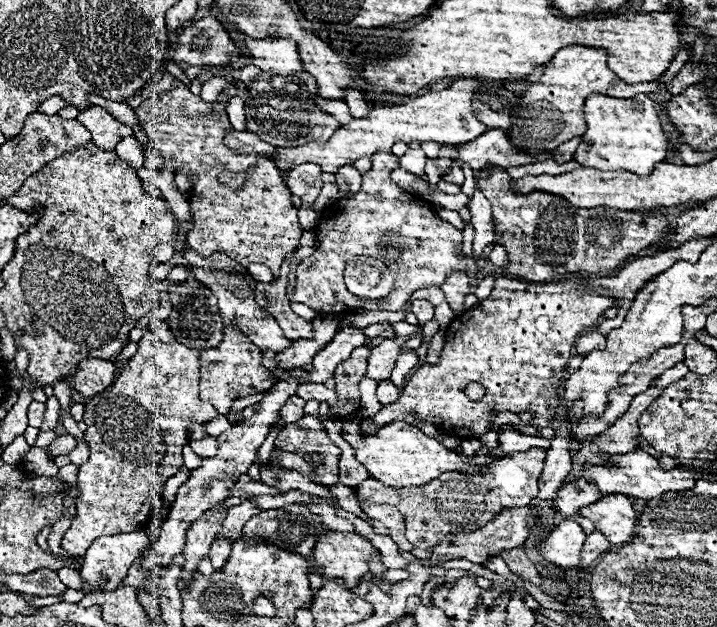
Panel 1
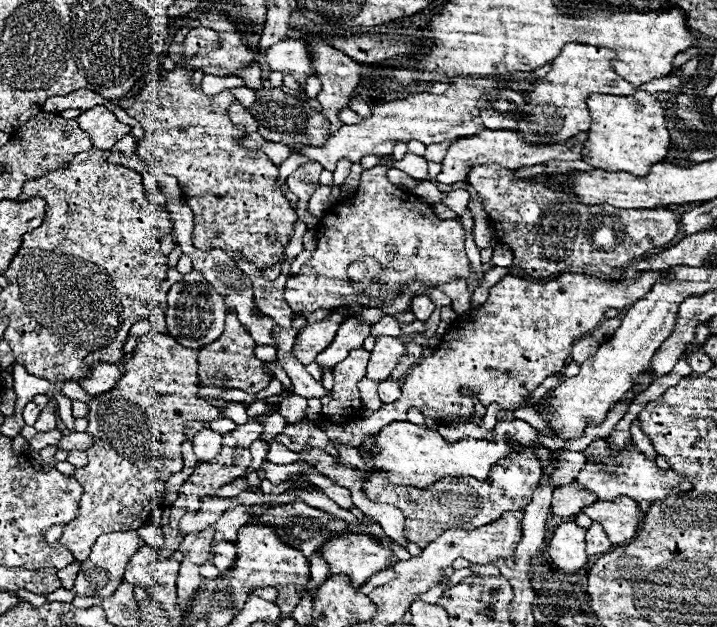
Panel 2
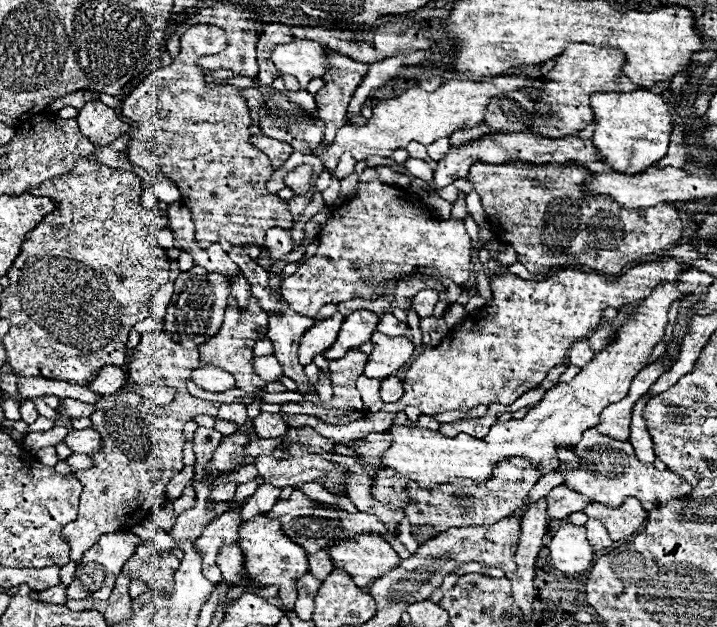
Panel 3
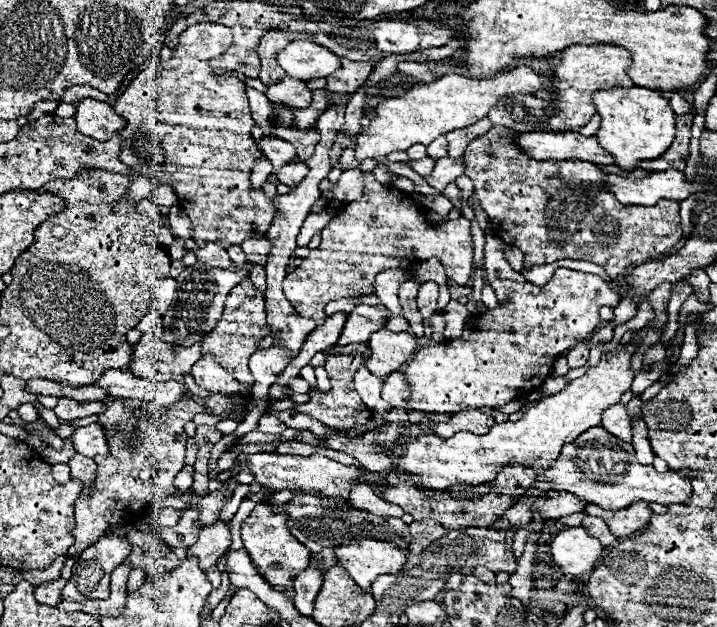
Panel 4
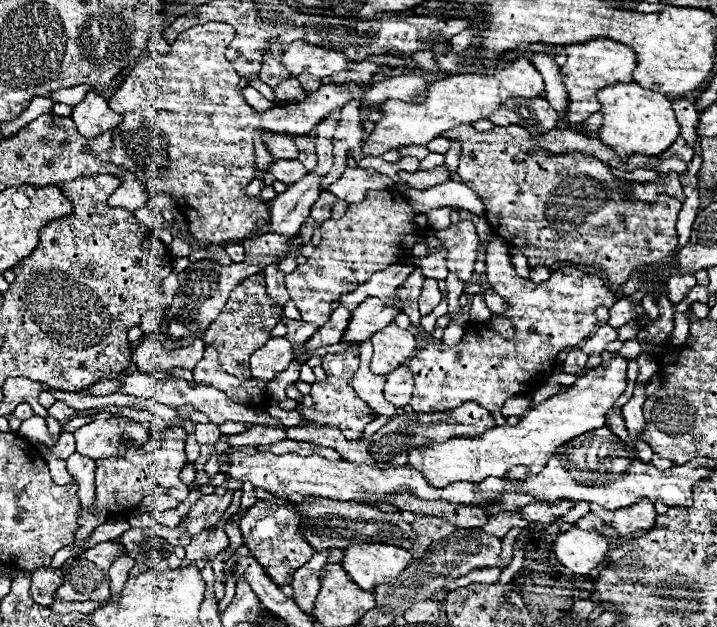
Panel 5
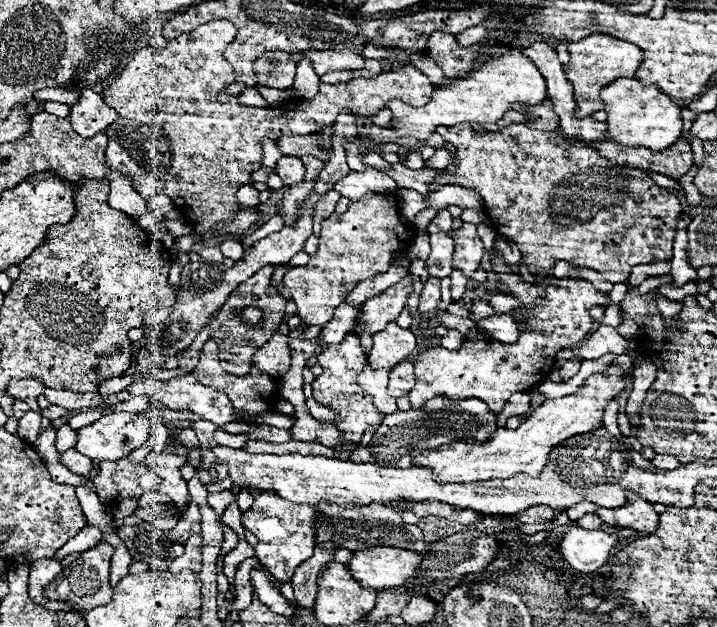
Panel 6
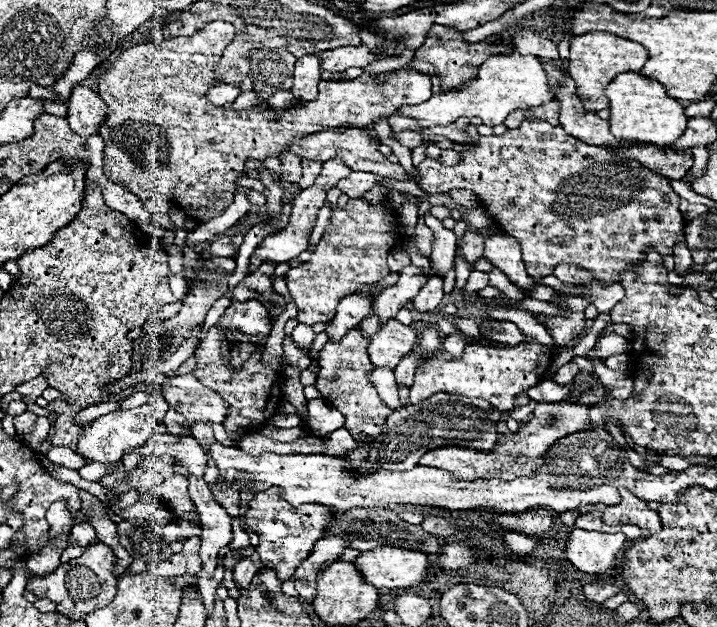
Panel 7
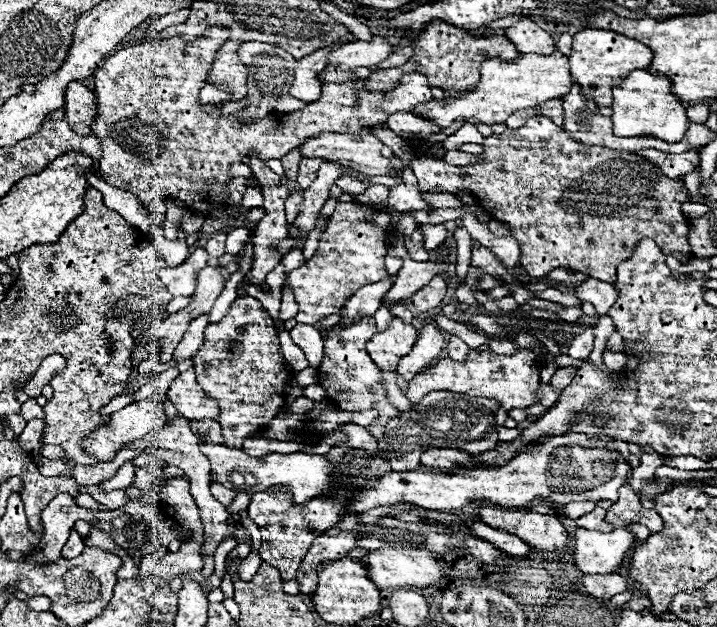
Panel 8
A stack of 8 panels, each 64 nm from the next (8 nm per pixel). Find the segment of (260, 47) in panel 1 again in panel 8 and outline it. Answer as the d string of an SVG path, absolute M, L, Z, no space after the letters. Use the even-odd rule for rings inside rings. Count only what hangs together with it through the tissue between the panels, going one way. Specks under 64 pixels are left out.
M372 36L372 40L356 40L340 46L328 56L330 66L342 66L344 70L356 70L360 66L376 66L392 54L392 44L384 36Z

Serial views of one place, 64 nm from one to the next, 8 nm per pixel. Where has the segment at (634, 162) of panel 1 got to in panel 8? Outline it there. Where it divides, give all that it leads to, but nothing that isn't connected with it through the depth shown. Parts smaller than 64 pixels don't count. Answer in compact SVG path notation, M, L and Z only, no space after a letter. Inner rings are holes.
M634 70L618 86L612 88L612 122L616 136L656 136L664 142L680 142L688 130L686 108L672 94L672 84L666 76L656 76L646 70Z

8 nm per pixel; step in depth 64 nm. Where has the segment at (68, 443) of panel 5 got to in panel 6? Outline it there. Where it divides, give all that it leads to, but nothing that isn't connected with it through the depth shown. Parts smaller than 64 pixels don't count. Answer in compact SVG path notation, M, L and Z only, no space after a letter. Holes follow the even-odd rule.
M66 422L56 430L56 450L58 452L64 452L68 448L74 448L76 440L78 440L78 432L72 430Z

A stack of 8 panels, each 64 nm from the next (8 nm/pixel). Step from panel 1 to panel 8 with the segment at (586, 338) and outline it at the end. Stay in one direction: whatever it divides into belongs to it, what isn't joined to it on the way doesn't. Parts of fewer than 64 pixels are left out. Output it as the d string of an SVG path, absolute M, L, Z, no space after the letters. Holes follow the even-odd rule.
M576 366L558 368L558 370L556 370L556 374L554 374L554 376L552 376L552 380L550 380L550 386L552 386L552 388L556 388L556 390L564 390L564 388L572 382L574 374L576 374Z

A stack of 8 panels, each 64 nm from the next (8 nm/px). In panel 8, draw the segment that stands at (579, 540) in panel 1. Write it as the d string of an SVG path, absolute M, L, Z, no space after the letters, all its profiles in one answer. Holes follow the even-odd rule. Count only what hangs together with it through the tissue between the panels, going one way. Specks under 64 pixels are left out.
M628 526L612 532L596 532L578 528L574 544L574 560L584 574L612 574L622 564L622 558L636 542Z

